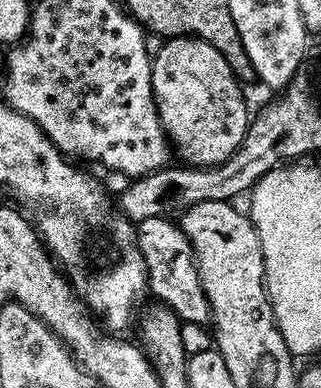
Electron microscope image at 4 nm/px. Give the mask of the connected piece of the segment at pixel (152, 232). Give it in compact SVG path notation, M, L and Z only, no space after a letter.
M171 217L142 220L136 231L136 243L140 246L148 269L148 290L153 294L151 297L169 306L180 318L181 323L205 325L211 319L212 306L202 288L202 280L196 267L196 254L179 225Z

